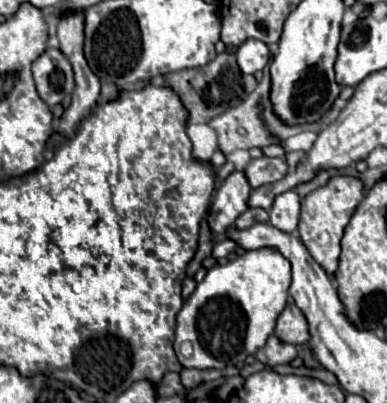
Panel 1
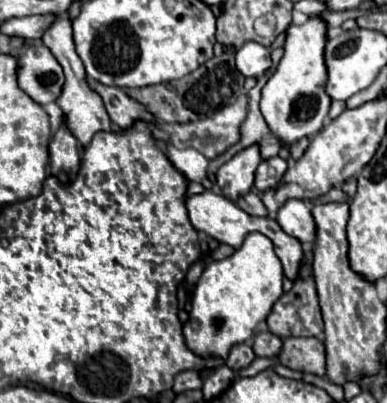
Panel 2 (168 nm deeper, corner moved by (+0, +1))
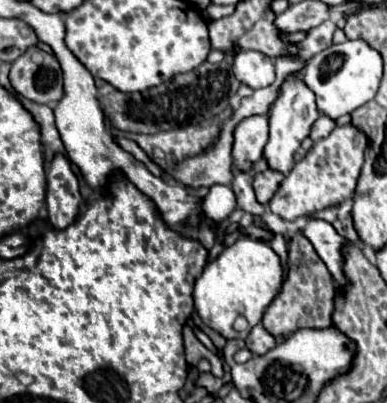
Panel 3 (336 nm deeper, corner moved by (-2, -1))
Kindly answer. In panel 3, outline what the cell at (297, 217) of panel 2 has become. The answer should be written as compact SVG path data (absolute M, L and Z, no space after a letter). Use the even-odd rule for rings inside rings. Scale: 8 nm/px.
M305 217L299 233L311 241L311 245L315 247L319 257L327 263L333 279L339 285L345 285L345 275L341 271L341 247L345 243L345 239L333 229L333 225L327 221L321 221L321 219Z

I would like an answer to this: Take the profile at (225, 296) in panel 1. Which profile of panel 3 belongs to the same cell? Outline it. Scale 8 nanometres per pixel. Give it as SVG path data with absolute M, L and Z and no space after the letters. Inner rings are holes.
M241 237L231 247L225 247L215 261L205 265L203 275L195 281L193 289L195 309L201 321L219 335L223 335L225 339L239 337L245 339L249 331L243 333L233 331L233 321L237 317L245 317L249 321L249 327L255 327L261 321L269 303L275 299L281 283L283 283L281 259L271 249L271 245Z

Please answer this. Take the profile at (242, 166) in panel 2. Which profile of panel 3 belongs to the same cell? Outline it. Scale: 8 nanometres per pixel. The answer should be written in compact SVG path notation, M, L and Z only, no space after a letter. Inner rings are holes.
M253 115L243 119L235 129L233 143L235 171L253 175L255 163L263 157L265 143L267 143L267 115Z

